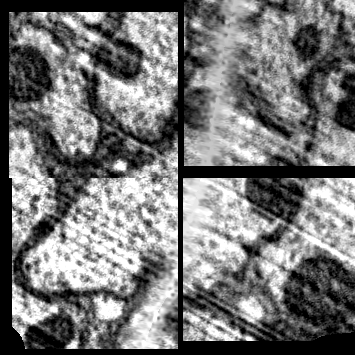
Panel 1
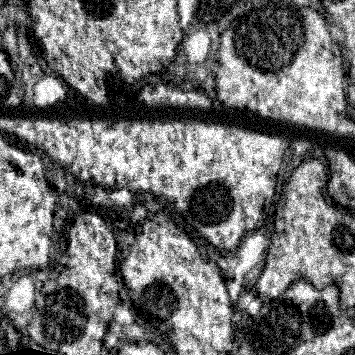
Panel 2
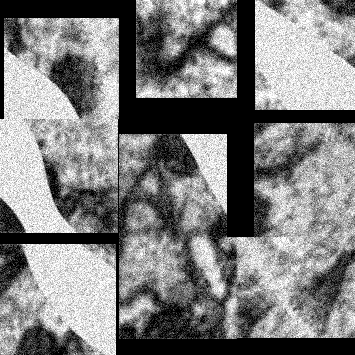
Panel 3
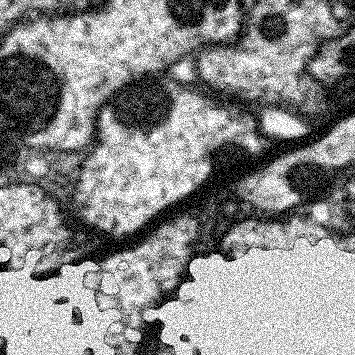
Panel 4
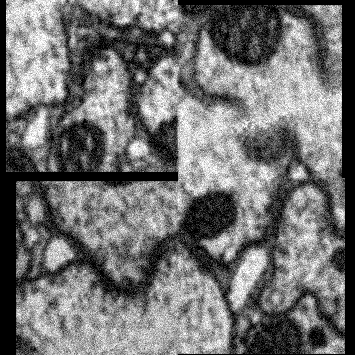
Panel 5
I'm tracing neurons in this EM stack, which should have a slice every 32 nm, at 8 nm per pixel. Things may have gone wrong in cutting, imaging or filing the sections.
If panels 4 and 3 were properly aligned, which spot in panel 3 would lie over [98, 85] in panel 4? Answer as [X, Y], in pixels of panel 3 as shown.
[341, 48]

